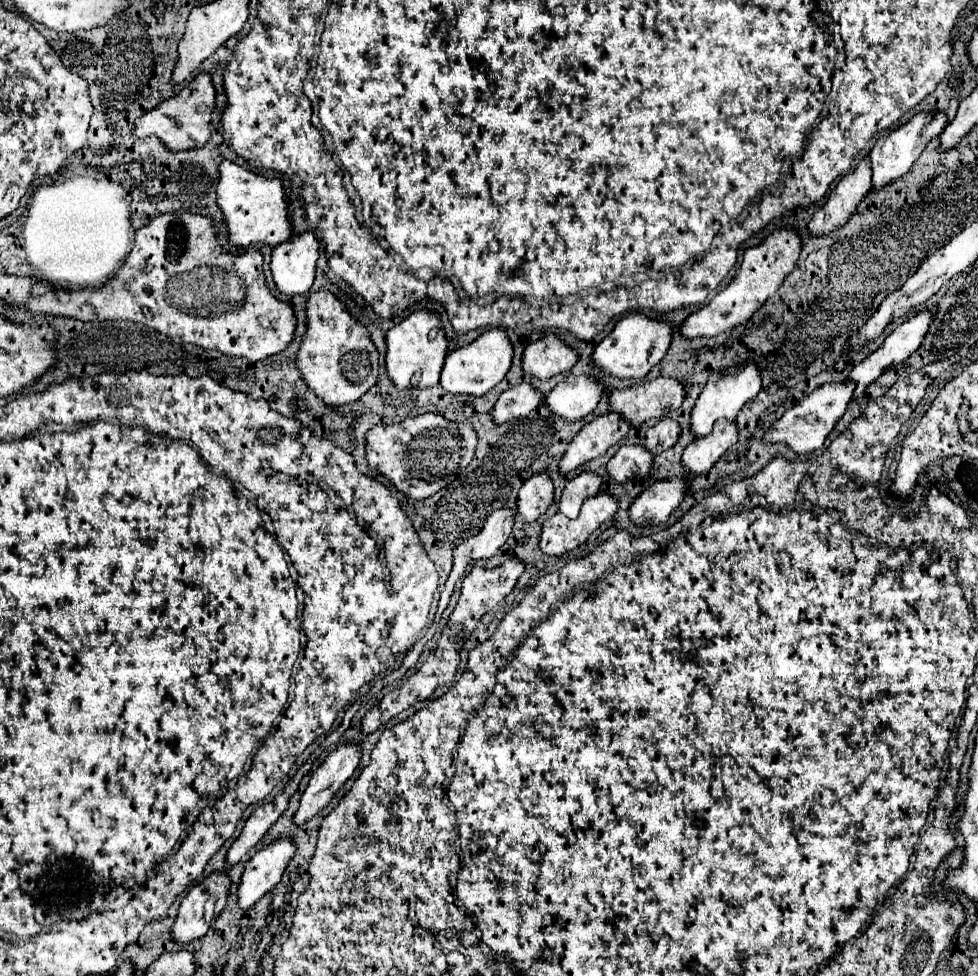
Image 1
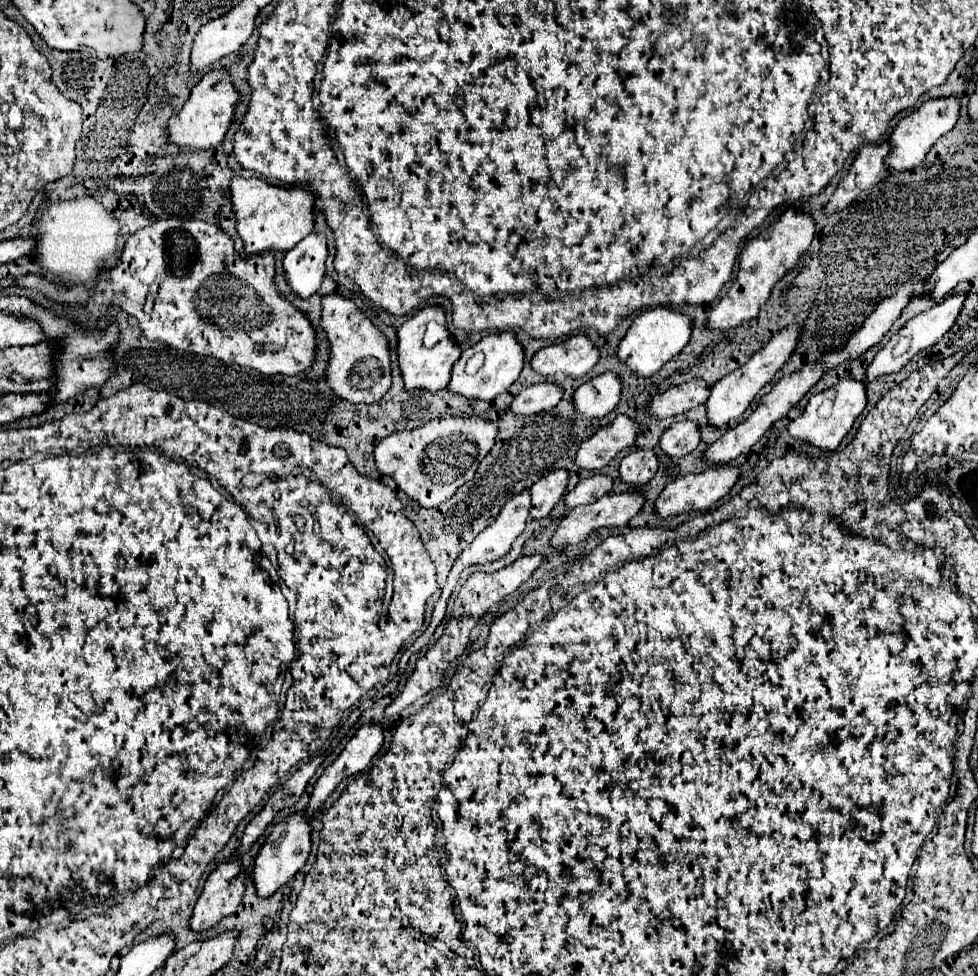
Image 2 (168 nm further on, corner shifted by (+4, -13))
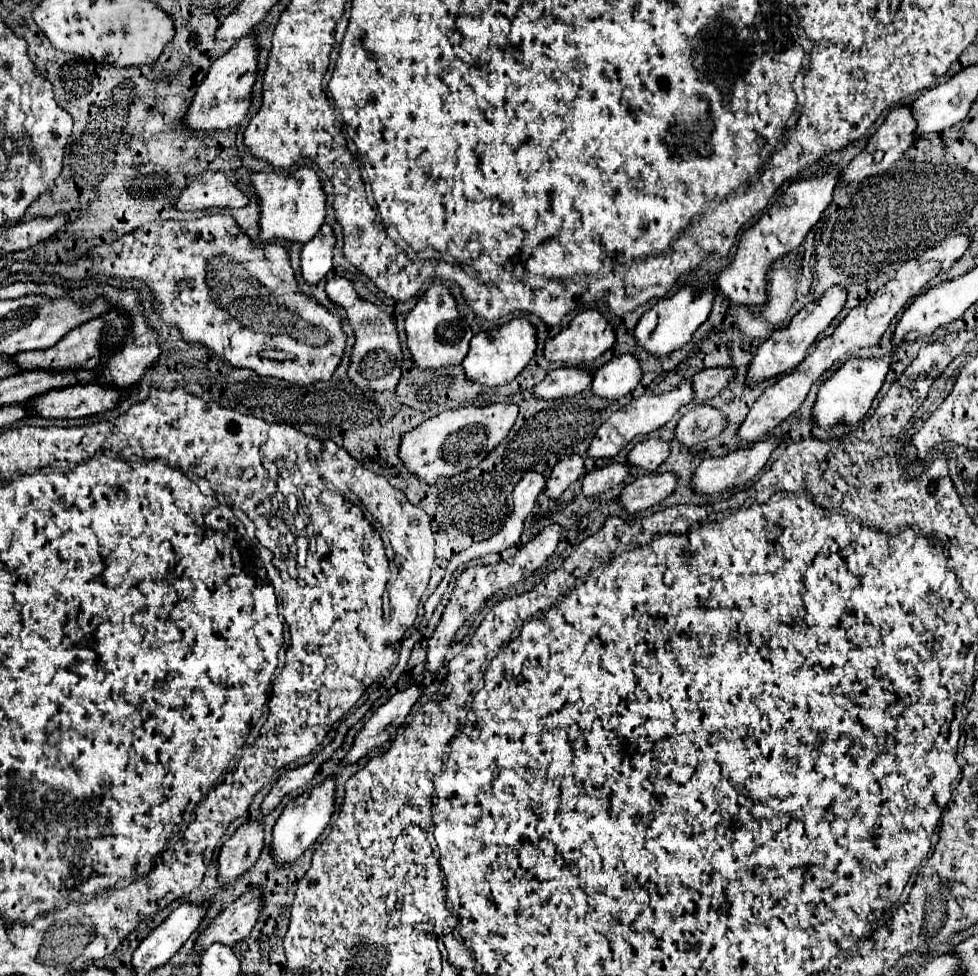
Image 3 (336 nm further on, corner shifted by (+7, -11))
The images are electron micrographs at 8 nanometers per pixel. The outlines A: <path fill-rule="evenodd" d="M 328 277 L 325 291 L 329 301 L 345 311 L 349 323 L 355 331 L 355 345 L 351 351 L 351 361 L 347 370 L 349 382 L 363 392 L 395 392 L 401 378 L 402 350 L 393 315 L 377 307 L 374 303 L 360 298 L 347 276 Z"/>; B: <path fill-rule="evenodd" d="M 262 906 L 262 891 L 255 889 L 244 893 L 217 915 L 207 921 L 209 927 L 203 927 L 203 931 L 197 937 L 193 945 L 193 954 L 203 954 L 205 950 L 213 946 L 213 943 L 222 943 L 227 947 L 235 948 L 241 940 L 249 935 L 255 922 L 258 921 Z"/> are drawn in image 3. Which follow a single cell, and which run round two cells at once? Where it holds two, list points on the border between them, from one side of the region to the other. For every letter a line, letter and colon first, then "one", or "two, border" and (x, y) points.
A: one
B: one

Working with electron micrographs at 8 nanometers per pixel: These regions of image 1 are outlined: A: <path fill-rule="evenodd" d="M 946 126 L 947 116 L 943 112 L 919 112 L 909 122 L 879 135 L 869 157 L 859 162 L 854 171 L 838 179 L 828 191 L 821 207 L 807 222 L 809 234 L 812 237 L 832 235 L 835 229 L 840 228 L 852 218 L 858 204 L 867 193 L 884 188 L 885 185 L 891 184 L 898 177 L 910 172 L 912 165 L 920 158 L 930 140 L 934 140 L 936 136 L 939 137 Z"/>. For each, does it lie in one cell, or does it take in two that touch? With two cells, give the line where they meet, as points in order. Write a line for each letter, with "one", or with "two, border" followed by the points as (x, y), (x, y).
A: two, border (869, 157), (871, 174), (871, 190)

